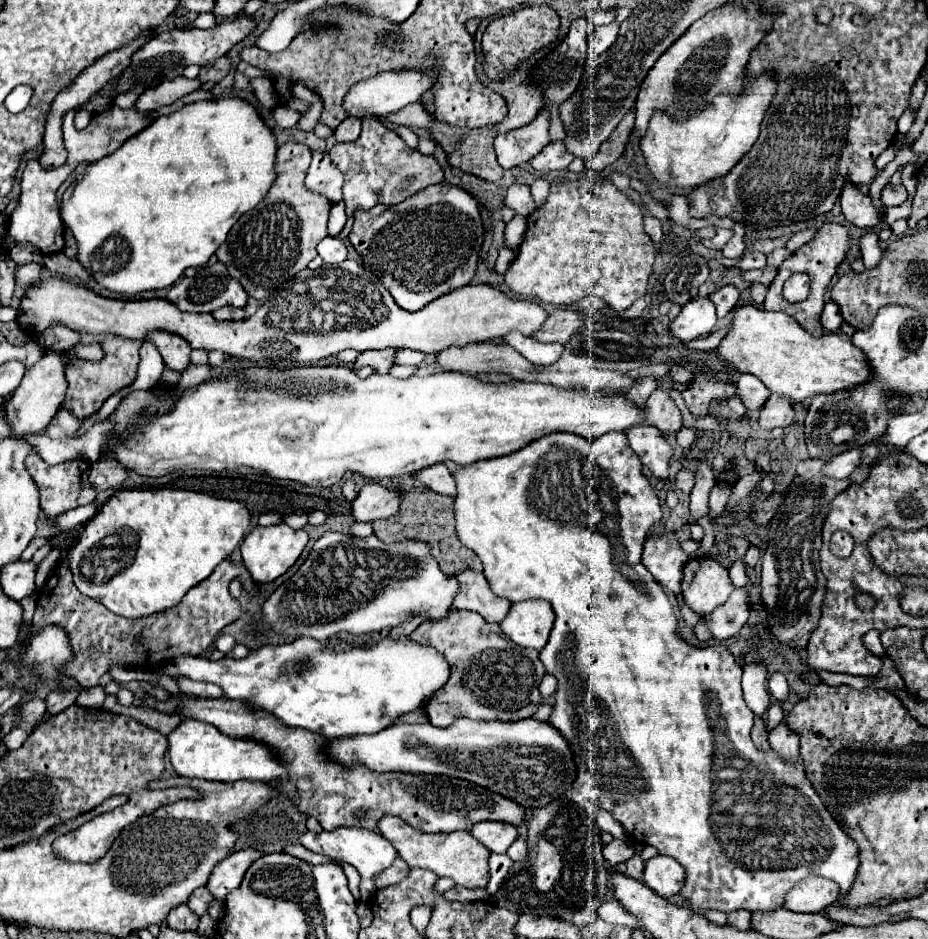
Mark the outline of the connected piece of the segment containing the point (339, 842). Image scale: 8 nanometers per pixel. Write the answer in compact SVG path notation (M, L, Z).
M341 826L341 828L335 828L331 832L305 832L299 836L299 842L309 848L311 852L317 852L317 854L325 854L329 858L337 858L337 860L343 860L343 862L349 862L351 866L355 866L361 874L361 900L369 900L375 892L375 884L373 884L373 876L383 872L385 868L389 868L397 856L393 844L389 844L389 840L385 840L381 834L377 832L371 832L367 828L359 828L359 826Z

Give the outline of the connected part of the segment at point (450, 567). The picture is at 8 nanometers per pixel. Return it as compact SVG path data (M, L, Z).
M425 490L425 492L403 492L403 504L399 514L385 518L385 520L375 520L373 522L373 530L375 536L381 542L403 542L403 540L423 540L429 544L431 554L435 556L437 564L441 566L443 572L447 572L449 576L457 576L463 570L473 570L473 572L481 572L481 560L475 556L475 552L471 552L469 548L465 548L455 534L455 516L453 516L453 498L451 496L443 496L443 494L435 494L433 490Z

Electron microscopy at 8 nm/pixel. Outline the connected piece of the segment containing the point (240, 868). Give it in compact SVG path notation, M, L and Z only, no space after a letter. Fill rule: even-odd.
M247 848L247 850L239 850L239 852L229 854L227 858L223 858L215 866L215 870L213 870L211 878L209 878L207 888L213 892L215 898L225 898L231 890L239 888L245 872L247 872L247 868L257 858L261 858L261 856L263 856L263 852L255 852L253 848Z

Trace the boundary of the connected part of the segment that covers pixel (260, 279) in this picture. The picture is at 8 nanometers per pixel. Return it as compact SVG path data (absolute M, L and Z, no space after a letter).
M285 142L277 152L277 180L269 188L267 196L249 212L245 212L237 224L231 228L227 240L223 246L217 248L217 258L229 268L229 274L241 282L241 286L249 292L253 298L267 298L275 288L283 288L287 280L295 278L301 270L307 268L307 264L317 256L317 242L327 238L327 216L329 216L329 200L323 194L315 194L305 188L305 174L311 164L311 150L305 144L299 142Z

